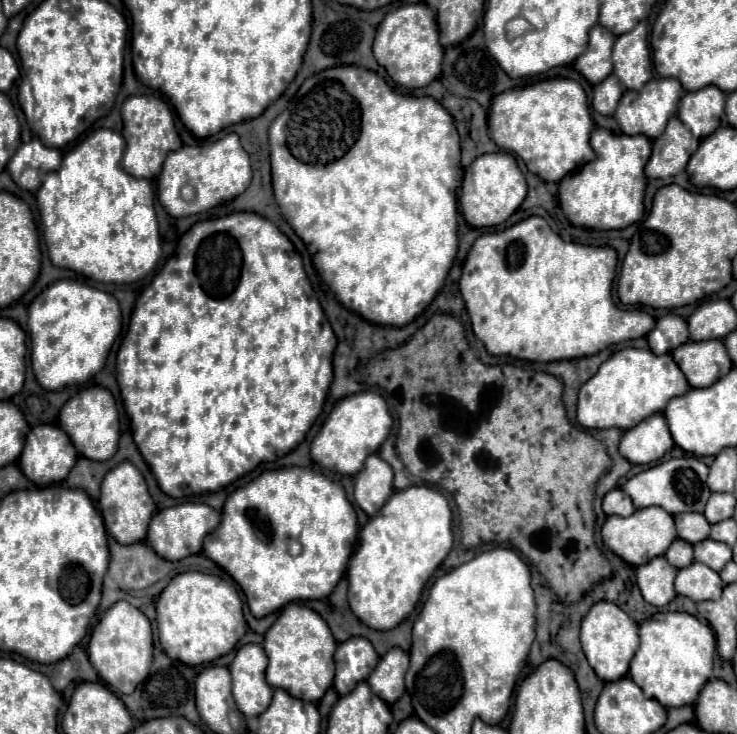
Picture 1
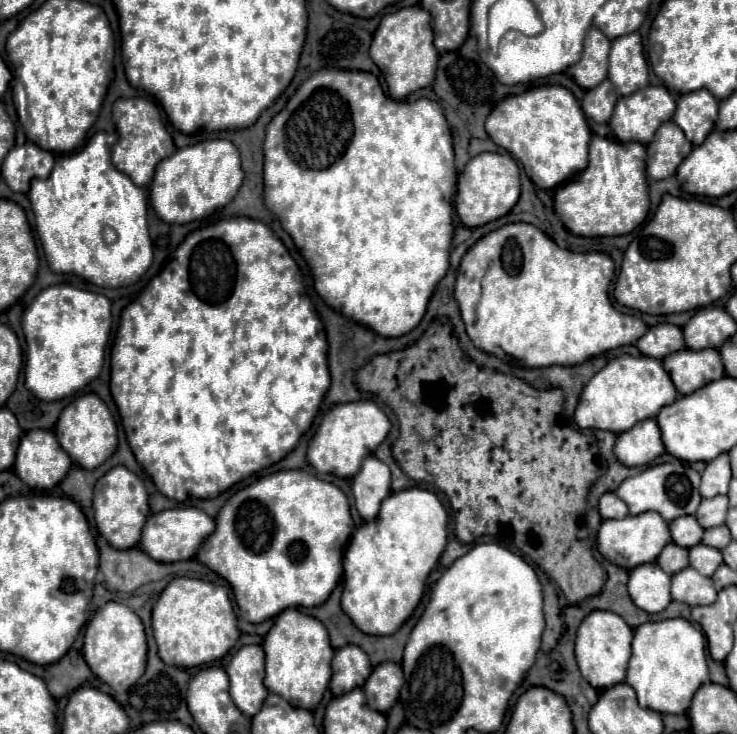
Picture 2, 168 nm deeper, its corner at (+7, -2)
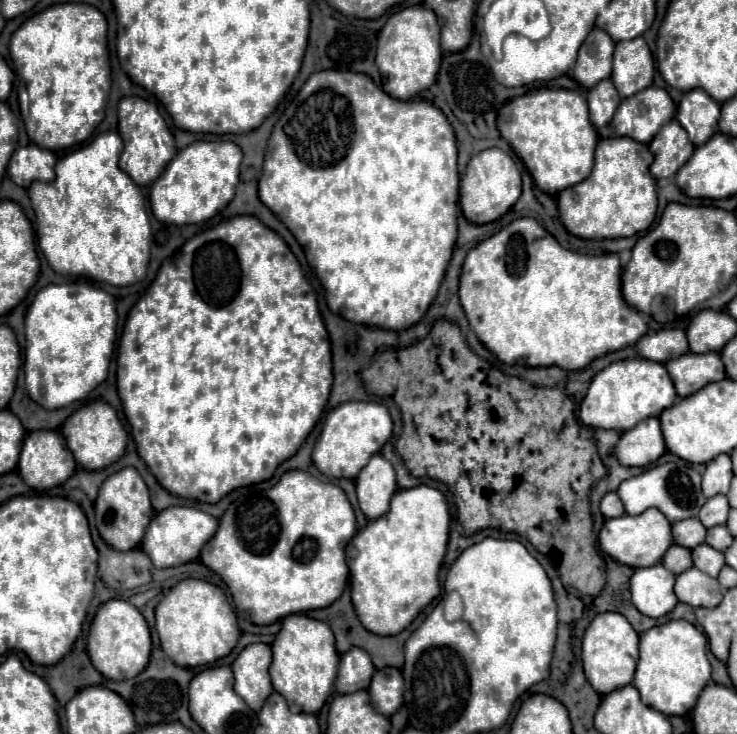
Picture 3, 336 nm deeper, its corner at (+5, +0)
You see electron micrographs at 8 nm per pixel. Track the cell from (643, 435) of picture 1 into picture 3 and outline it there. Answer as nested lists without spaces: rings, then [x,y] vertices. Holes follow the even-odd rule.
[[[644,419],[638,427],[624,431],[616,443],[614,455],[626,467],[646,467],[664,455],[666,445],[658,419]]]

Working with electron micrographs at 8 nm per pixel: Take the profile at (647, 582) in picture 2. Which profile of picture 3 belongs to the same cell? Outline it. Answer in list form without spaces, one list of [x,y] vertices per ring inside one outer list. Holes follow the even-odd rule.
[[[662,563],[636,569],[630,579],[634,607],[654,619],[670,613],[678,603],[674,595],[674,579],[676,575]]]

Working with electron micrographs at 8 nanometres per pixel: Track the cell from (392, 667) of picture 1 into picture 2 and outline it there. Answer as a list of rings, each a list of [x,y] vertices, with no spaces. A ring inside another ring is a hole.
[[[384,661],[376,665],[372,675],[364,683],[368,705],[380,713],[386,713],[398,699],[402,683],[404,683],[404,673],[398,663]]]

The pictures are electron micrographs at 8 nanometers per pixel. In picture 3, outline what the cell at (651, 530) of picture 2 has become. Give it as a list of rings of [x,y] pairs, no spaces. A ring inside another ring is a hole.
[[[646,509],[644,513],[640,513],[636,517],[622,515],[616,519],[608,519],[604,523],[598,543],[600,543],[600,549],[604,553],[608,553],[612,559],[616,559],[618,563],[624,563],[634,569],[636,567],[652,567],[654,563],[662,561],[662,555],[672,545],[670,523],[658,509]]]

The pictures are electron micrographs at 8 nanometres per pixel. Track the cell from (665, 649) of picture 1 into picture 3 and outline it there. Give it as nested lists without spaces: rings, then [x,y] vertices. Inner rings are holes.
[[[668,621],[640,635],[640,659],[634,685],[642,695],[642,703],[662,711],[664,715],[686,715],[698,701],[700,691],[710,683],[712,667],[706,657],[706,635],[688,621]]]

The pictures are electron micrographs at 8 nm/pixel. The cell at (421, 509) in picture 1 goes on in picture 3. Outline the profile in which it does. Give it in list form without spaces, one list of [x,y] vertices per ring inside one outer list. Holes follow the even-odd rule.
[[[418,485],[412,489],[400,489],[394,493],[390,511],[370,521],[362,531],[354,535],[346,548],[346,561],[352,575],[352,603],[362,625],[376,635],[398,635],[404,631],[416,615],[440,595],[438,571],[446,555],[450,529],[450,513],[444,495],[428,485]]]

